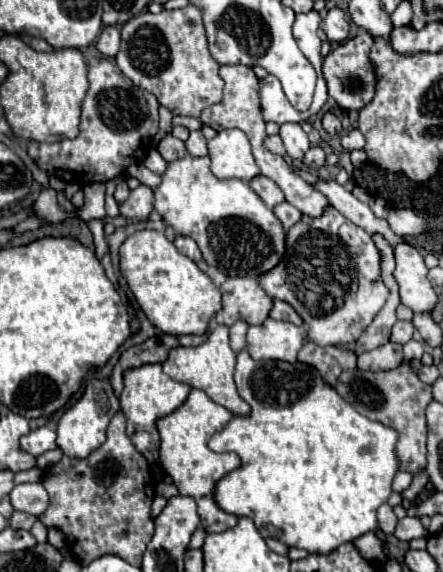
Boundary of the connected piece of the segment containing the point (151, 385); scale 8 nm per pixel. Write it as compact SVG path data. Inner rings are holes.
M160 364L140 366L124 374L124 390L120 396L120 408L128 422L126 434L132 440L134 448L148 460L148 464L158 470L160 470L160 458L158 458L160 456L160 434L156 428L156 420L180 408L186 402L188 394L190 394L190 386L172 380L168 374L162 372Z

